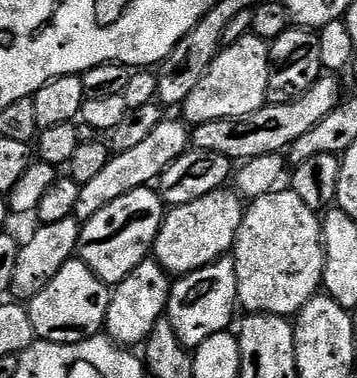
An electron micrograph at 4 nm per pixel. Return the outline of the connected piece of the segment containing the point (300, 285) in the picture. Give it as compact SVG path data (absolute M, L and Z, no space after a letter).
M275 190L249 201L248 207L242 213L242 225L234 239L232 259L236 270L236 282L238 283L238 304L246 307L245 311L250 314L265 314L267 316L293 317L308 301L319 291L322 282L322 226L319 213L312 211L293 190Z

